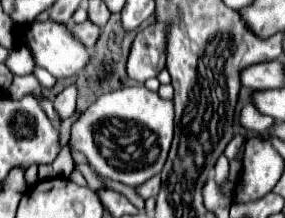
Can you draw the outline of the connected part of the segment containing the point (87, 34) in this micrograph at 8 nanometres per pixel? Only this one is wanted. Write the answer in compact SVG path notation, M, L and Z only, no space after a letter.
M89 20L83 22L83 24L73 24L73 22L69 22L69 24L71 24L71 30L75 30L77 38L81 38L81 42L83 42L89 50L93 50L95 44L97 44L97 40L99 40L101 28L99 28L97 24L89 22Z

